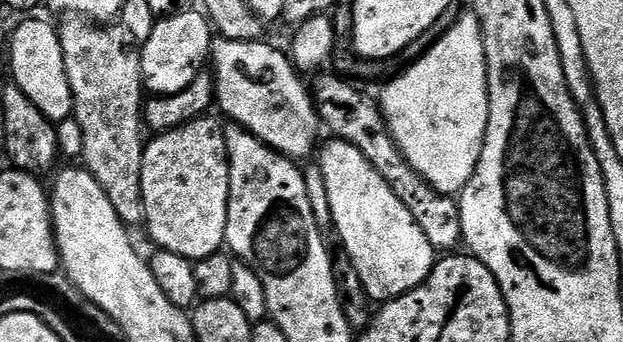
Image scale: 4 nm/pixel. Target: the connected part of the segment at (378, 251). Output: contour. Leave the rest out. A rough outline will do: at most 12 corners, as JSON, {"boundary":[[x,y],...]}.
{"boundary":[[354,143],[318,163],[334,234],[376,304],[438,261],[408,202]]}

